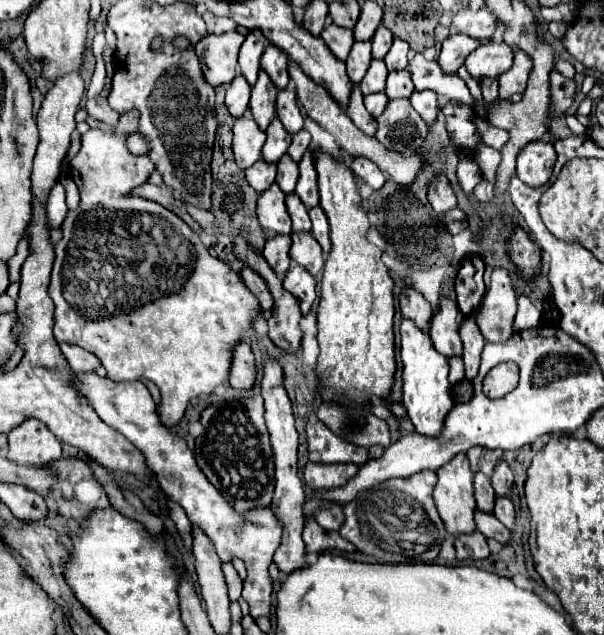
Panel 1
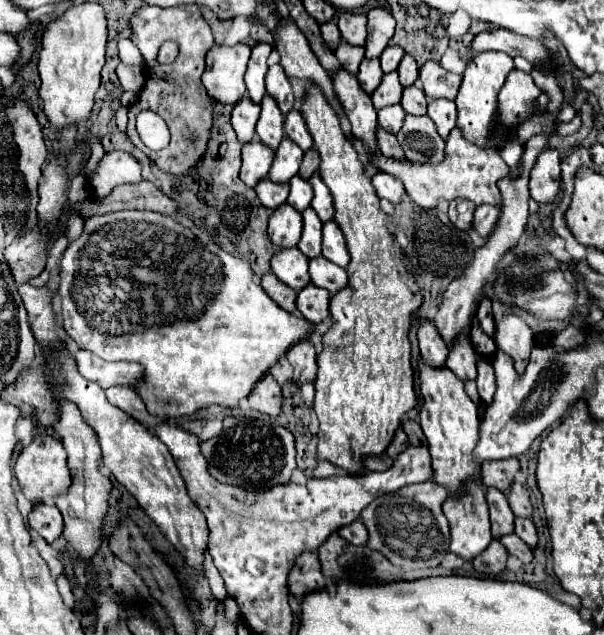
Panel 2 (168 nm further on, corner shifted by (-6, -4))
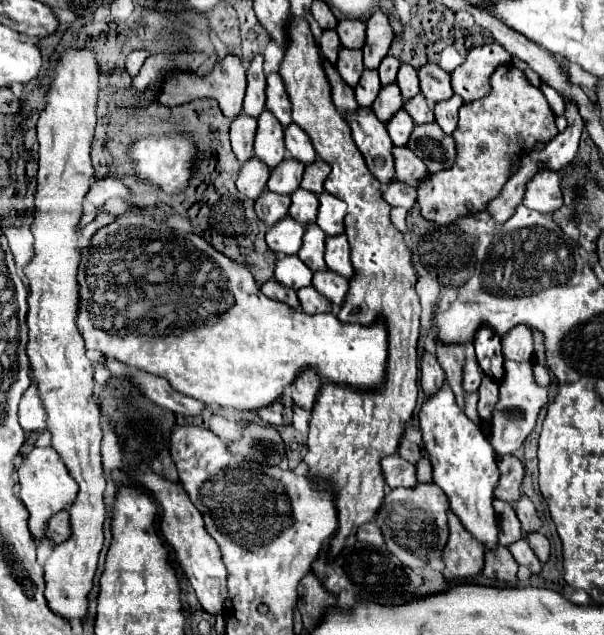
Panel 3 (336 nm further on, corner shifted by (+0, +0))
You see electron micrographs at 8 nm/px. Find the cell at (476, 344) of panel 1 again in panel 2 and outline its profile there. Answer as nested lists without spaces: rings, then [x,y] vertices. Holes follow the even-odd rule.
[[[484,357],[478,363],[478,379],[476,379],[476,383],[478,383],[478,393],[480,393],[482,401],[492,403],[492,397],[496,393],[496,377],[494,377],[494,369],[492,369],[490,361],[484,359]]]

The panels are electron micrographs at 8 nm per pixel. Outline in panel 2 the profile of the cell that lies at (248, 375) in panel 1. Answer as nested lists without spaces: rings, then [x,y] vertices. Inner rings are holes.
[[[266,375],[264,381],[260,381],[254,391],[248,397],[248,403],[252,409],[270,415],[270,417],[278,417],[280,409],[282,409],[282,389],[280,385],[274,381],[272,375]]]

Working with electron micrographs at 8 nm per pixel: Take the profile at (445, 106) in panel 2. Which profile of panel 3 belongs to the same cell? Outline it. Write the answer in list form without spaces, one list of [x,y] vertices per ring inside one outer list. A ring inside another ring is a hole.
[[[458,95],[446,99],[446,101],[440,101],[434,105],[434,117],[436,117],[436,123],[442,127],[442,131],[446,135],[452,135],[452,131],[456,129],[456,121],[458,121],[458,109],[462,107],[462,99]]]

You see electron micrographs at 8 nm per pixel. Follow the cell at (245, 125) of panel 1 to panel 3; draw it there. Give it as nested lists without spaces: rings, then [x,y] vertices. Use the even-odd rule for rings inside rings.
[[[252,157],[246,163],[242,163],[236,179],[236,187],[248,199],[256,199],[266,189],[268,175],[270,175],[270,169],[266,167],[266,163],[262,163],[258,157]]]

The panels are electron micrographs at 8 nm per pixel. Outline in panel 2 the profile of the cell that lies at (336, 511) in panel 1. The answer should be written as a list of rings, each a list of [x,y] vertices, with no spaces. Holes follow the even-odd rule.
[[[354,521],[352,525],[344,525],[344,529],[338,531],[340,537],[344,537],[352,545],[366,545],[368,543],[368,529],[362,521]]]

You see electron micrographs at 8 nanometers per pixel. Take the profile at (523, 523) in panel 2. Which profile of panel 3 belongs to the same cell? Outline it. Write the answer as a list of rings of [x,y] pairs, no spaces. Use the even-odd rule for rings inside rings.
[[[538,531],[528,533],[528,545],[532,547],[532,551],[536,553],[536,557],[542,563],[548,561],[548,557],[550,557],[550,543],[548,543],[548,539],[542,533],[538,533]]]

